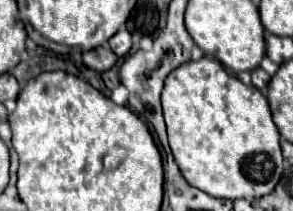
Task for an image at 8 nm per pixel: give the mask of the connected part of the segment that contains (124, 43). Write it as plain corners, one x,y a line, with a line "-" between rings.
121,28
121,30
109,40
109,46
111,46
111,50
113,50
117,56
125,56
125,54
131,50
131,34
127,32
127,28

